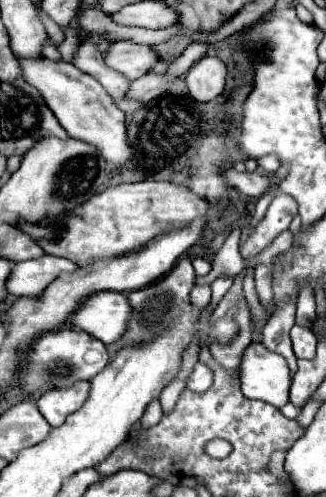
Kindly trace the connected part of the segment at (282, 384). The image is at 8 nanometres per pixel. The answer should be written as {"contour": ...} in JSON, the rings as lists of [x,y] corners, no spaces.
{"contour":[[[252,342],[244,350],[238,378],[242,394],[250,400],[262,400],[276,408],[288,402],[292,378],[286,360],[266,350],[260,342]]]}

